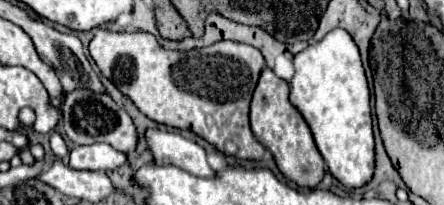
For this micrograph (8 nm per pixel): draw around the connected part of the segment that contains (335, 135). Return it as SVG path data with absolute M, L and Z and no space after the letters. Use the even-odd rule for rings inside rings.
M332 29L324 39L294 55L294 69L290 101L306 119L328 171L350 189L362 187L374 169L374 137L370 91L356 43L348 31Z

